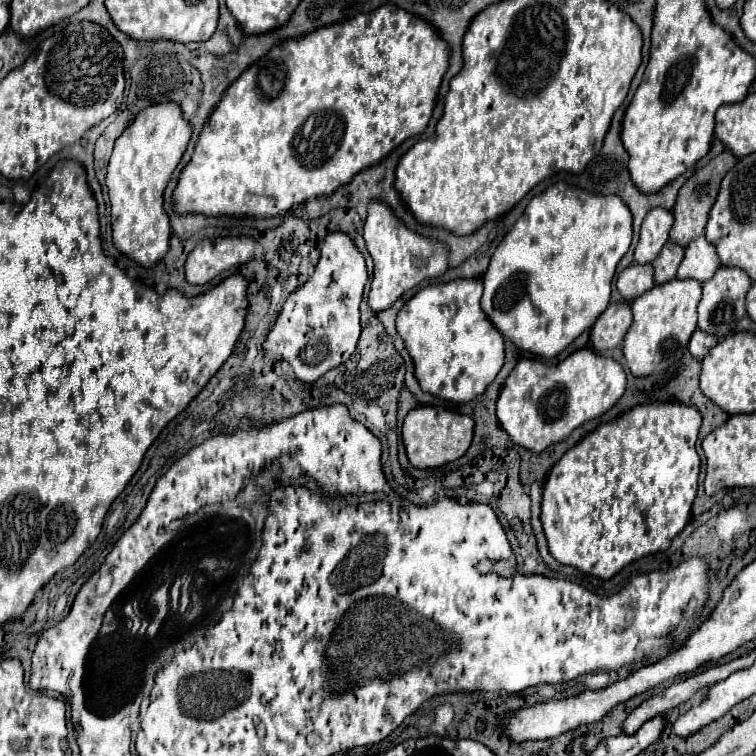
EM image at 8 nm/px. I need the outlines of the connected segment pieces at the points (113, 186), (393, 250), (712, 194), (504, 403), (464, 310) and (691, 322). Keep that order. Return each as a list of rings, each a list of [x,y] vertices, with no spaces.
[[[164,102],[138,112],[134,122],[116,138],[106,174],[112,206],[112,238],[122,254],[142,266],[154,266],[168,250],[170,224],[162,196],[190,136],[192,126],[182,116],[180,106],[176,102]]]
[[[370,202],[368,218],[364,222],[364,240],[374,260],[374,278],[368,292],[372,312],[390,308],[406,290],[420,284],[424,278],[438,278],[448,268],[448,254],[442,242],[426,238],[408,230],[386,202]]]
[[[724,150],[722,154],[718,154],[716,158],[712,158],[706,166],[698,168],[688,180],[686,184],[680,188],[678,192],[678,200],[676,200],[676,206],[674,206],[674,226],[670,230],[670,240],[680,244],[680,246],[688,246],[690,240],[694,240],[696,236],[704,234],[704,226],[706,226],[706,220],[708,220],[708,212],[718,196],[718,188],[720,188],[720,182],[722,178],[726,176],[728,170],[732,170],[736,166],[736,156],[730,152],[730,150]]]
[[[580,348],[568,358],[544,364],[524,358],[506,378],[496,402],[496,416],[510,438],[532,452],[542,452],[550,444],[564,440],[580,424],[602,416],[610,410],[626,390],[626,374],[622,366],[606,356],[598,356],[590,348]]]
[[[456,278],[418,290],[398,312],[396,330],[414,360],[424,392],[450,402],[470,402],[480,396],[504,364],[504,342],[498,328],[480,308],[482,280]]]
[[[674,278],[666,284],[656,284],[646,294],[630,302],[634,322],[624,338],[624,356],[634,376],[660,374],[678,362],[688,346],[692,332],[696,330],[696,308],[702,298],[700,284],[696,280]]]

